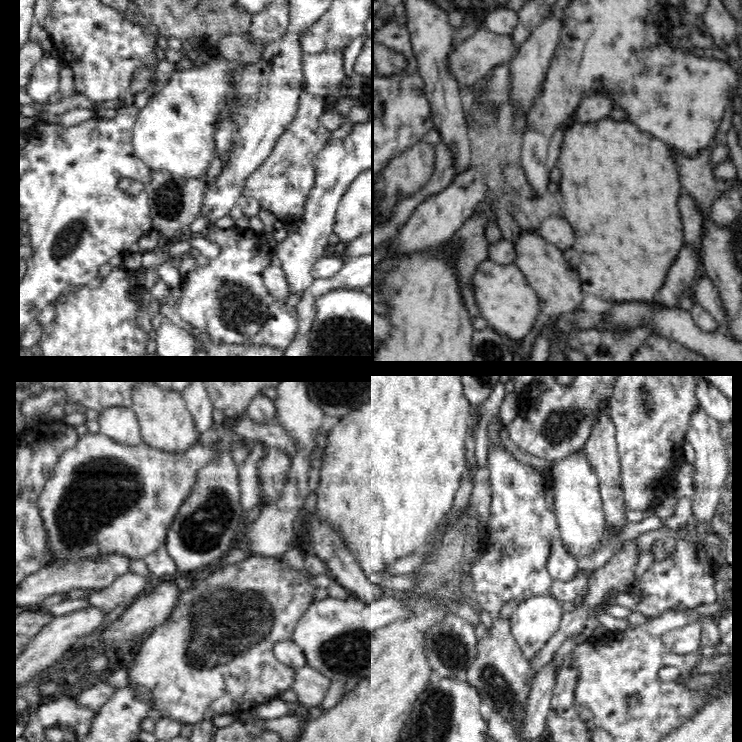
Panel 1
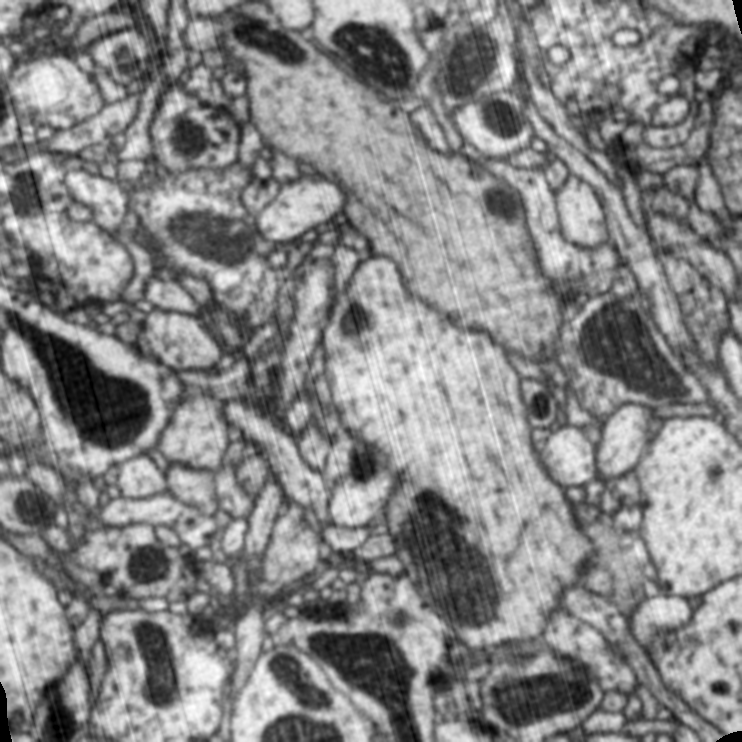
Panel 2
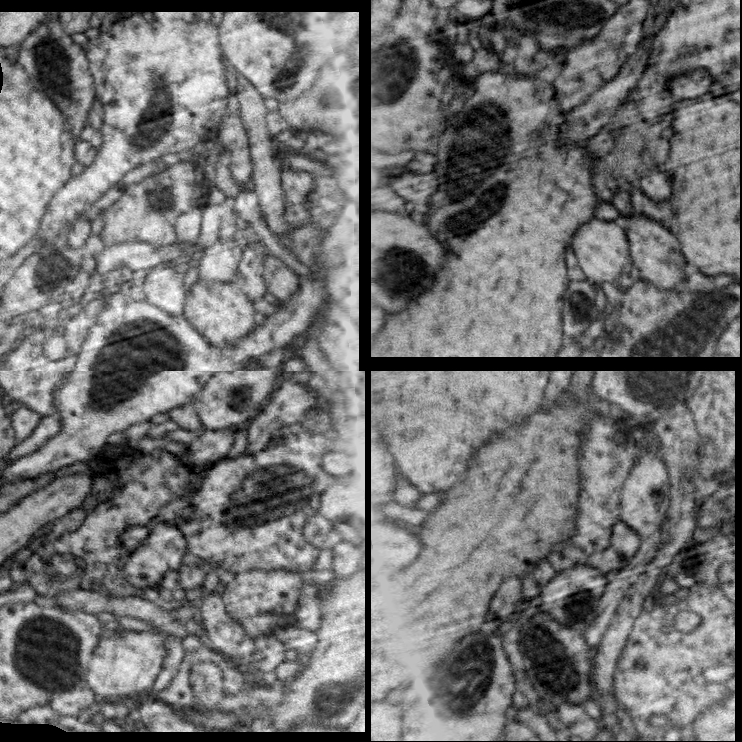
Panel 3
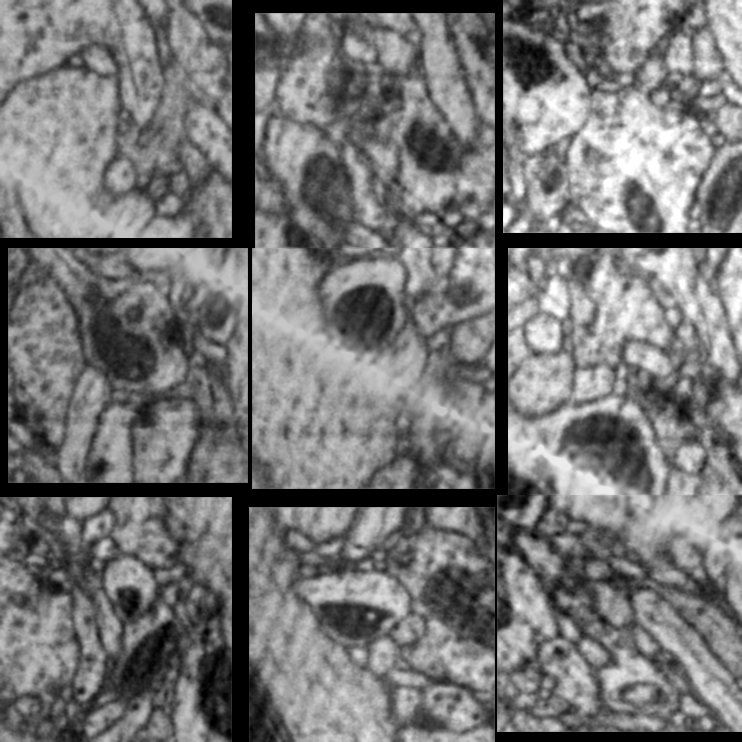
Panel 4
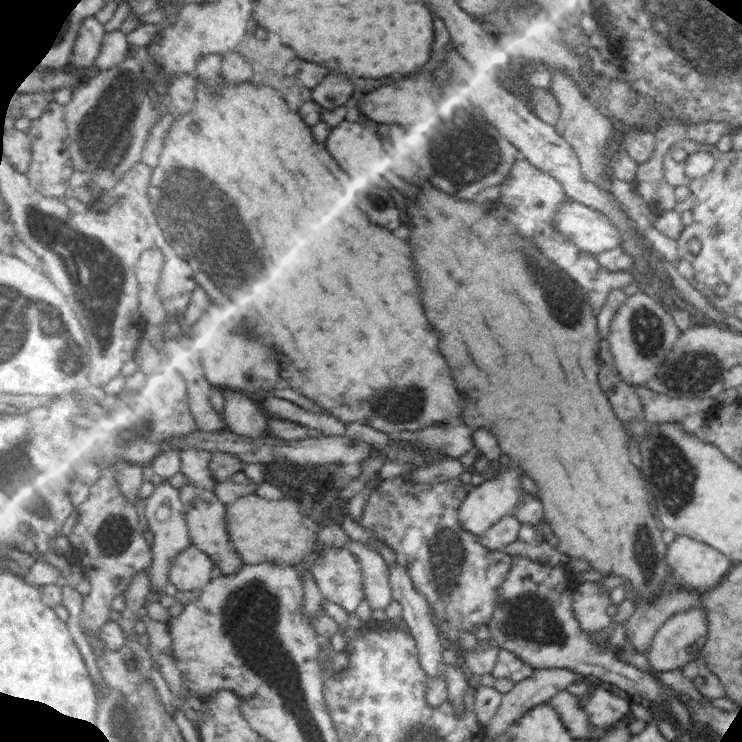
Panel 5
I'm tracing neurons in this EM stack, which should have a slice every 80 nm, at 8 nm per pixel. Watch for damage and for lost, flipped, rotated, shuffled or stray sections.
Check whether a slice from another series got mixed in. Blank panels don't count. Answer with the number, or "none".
none

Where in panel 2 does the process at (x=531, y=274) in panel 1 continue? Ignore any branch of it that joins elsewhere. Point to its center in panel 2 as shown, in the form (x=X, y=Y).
(x=623, y=435)

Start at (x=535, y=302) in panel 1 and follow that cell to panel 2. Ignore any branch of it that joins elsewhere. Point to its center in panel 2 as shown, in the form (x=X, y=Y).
(x=568, y=456)

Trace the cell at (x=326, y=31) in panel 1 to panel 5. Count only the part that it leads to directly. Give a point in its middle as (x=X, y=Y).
(x=16, y=145)

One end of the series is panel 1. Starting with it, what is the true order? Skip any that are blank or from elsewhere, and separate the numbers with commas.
1, 4, 3, 2, 5

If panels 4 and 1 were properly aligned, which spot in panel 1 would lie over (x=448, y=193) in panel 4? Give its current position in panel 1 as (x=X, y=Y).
(x=270, y=199)

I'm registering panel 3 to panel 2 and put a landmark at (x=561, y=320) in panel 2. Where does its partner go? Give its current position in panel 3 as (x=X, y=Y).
(x=611, y=401)

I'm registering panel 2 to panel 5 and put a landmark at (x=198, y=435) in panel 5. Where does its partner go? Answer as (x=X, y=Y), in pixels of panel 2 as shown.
(x=269, y=514)

